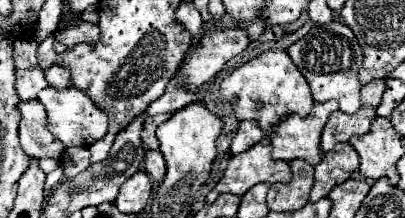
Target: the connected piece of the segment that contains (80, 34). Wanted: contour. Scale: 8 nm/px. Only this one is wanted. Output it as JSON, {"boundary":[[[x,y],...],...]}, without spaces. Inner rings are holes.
{"boundary":[[[74,19],[70,25],[66,25],[64,29],[58,29],[54,33],[56,41],[64,43],[66,47],[74,47],[78,43],[96,43],[100,39],[100,27],[82,19]]]}

